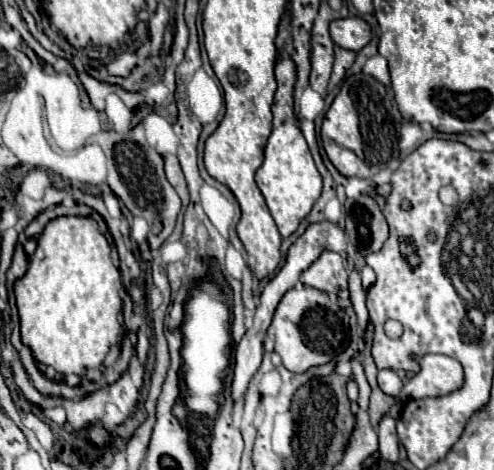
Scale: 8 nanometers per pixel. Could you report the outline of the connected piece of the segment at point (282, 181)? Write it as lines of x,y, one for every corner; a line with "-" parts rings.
279,54
279,62
275,66
275,78
277,78
277,90
275,90
275,100
273,100
273,132
267,140
265,160
255,174
255,182
267,202
267,208
279,228
279,234
283,238
287,238
297,230
297,226
311,212
315,200
321,194
323,180
309,154
307,142
305,142
305,138
297,126
295,114
293,114
295,66
293,66
291,58

